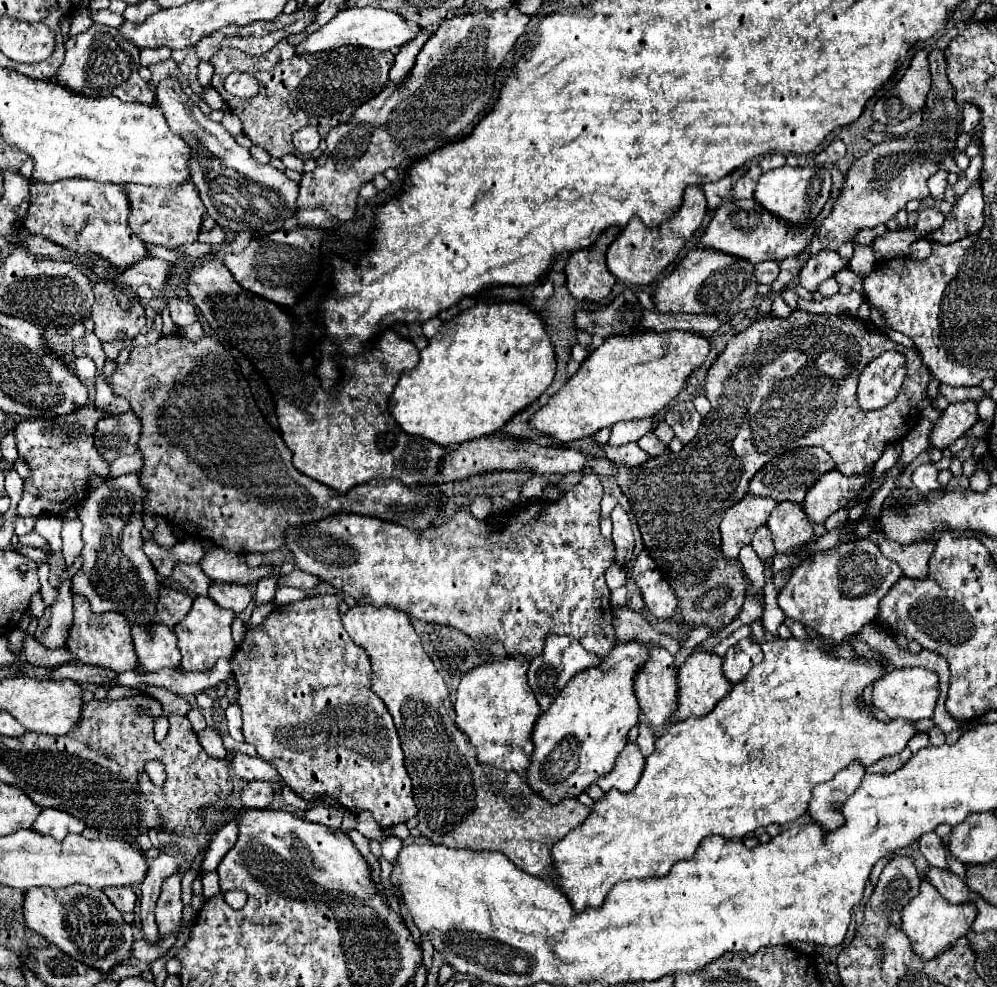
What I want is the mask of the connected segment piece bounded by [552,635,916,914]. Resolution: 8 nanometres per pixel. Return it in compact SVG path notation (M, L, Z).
M753 635L751 638L762 646L764 660L754 666L742 682L734 684L732 692L722 698L712 712L666 728L656 740L654 752L646 758L646 768L636 788L632 792L608 790L602 800L594 802L584 824L570 830L552 846L554 882L570 900L576 914L590 906L600 908L610 888L622 880L668 874L674 862L692 858L696 844L700 844L704 836L720 834L734 840L760 826L788 824L800 818L808 810L814 784L832 780L834 774L852 760L868 766L880 758L894 756L902 752L916 734L908 720L880 722L856 706L862 688L880 678L882 658L880 652L870 650L856 636L852 636L852 642L860 654L858 662L828 656L824 648L834 642L822 636L806 642L796 638L778 638L771 642L759 641Z

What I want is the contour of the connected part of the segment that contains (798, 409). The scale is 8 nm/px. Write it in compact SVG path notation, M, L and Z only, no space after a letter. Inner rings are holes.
M794 310L788 318L766 316L762 320L752 322L744 332L730 338L726 350L716 358L716 362L708 368L704 380L704 394L712 404L712 410L702 420L702 426L696 438L682 448L680 454L668 452L656 456L652 462L642 468L620 468L610 460L586 458L582 452L564 446L538 446L536 442L516 442L512 438L504 438L498 434L476 438L460 444L456 450L448 454L444 460L444 480L464 480L472 474L490 472L490 470L534 470L540 474L562 474L562 472L582 472L592 470L602 476L614 476L622 492L632 504L636 514L644 546L652 552L654 560L660 564L664 578L676 592L680 600L682 620L694 626L714 626L716 630L730 624L744 602L746 584L742 578L742 564L734 560L724 560L720 556L720 520L726 508L740 502L748 494L748 484L752 476L774 456L780 456L786 450L798 446L820 446L828 450L832 456L836 470L844 476L864 476L870 472L878 458L884 454L886 446L906 438L906 434L920 422L918 402L926 398L926 388L930 382L930 372L922 364L920 354L914 348L904 348L884 334L872 328L864 328L864 324L848 314L810 314L806 310ZM898 350L906 356L908 376L902 384L896 400L890 406L880 410L862 410L856 398L858 376L880 352ZM716 586L730 586L732 596L728 604L712 612L696 610L698 598Z

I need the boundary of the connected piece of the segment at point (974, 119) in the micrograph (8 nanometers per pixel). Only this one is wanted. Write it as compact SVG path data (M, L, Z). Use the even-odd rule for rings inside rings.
M964 104L962 108L962 130L974 136L974 126L980 124L980 108L976 104Z

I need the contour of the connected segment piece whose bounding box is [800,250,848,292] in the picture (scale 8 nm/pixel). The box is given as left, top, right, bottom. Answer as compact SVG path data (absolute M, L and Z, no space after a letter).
M820 250L816 256L810 256L808 262L802 266L800 270L800 284L814 292L824 280L828 280L834 272L846 268L846 260L840 258L838 252L828 252L828 250Z

